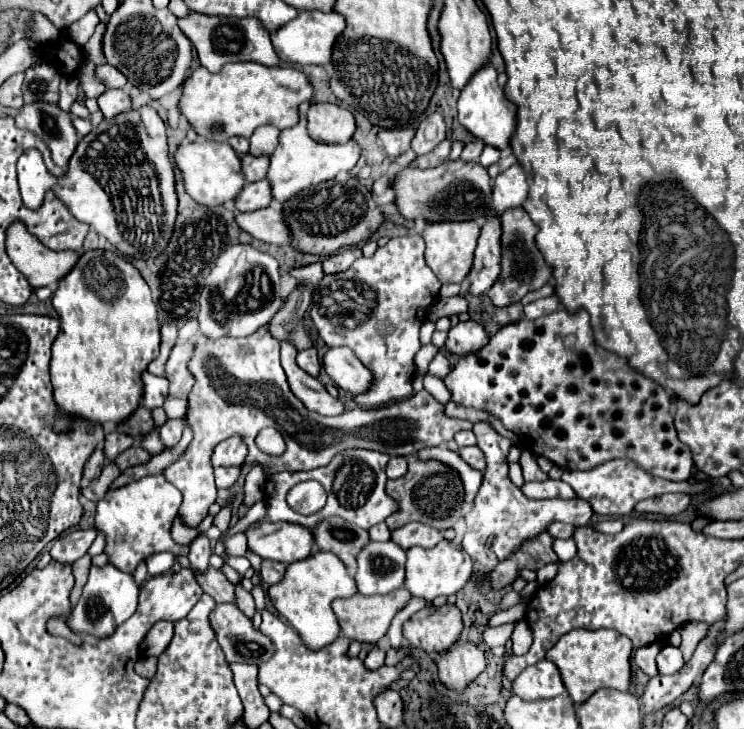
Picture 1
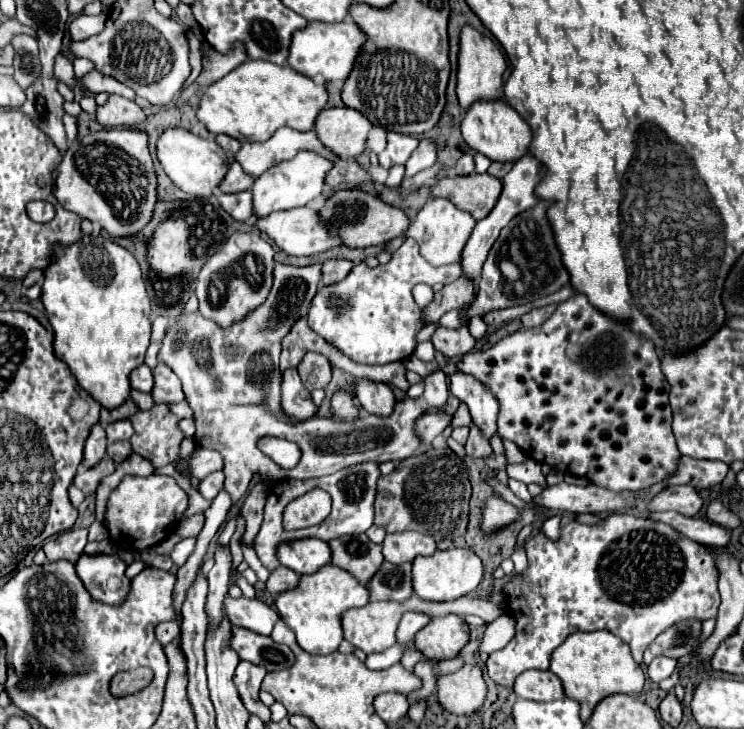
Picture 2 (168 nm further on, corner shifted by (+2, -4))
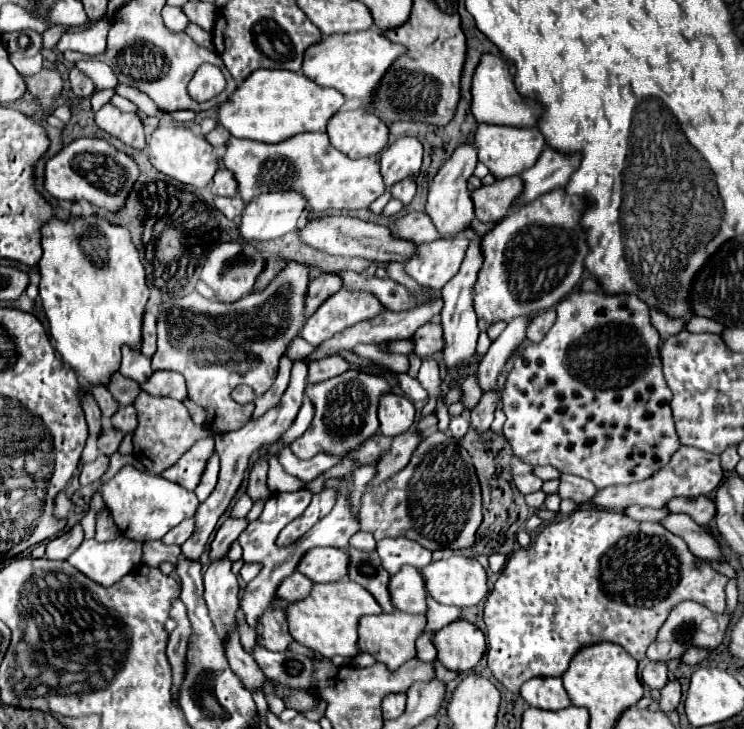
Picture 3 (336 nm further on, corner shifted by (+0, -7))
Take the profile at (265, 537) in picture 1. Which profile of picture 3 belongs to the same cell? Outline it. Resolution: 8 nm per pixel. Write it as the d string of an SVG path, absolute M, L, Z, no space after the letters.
M315 547L307 551L299 563L299 571L313 583L335 583L347 577L349 553L345 549Z

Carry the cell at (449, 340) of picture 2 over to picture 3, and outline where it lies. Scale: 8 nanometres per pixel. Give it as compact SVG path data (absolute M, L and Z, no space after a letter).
M439 317L431 319L431 323L425 323L423 327L419 327L419 331L415 331L413 335L413 343L415 343L415 353L425 359L431 357L433 353L443 349L443 331L441 331L441 323Z

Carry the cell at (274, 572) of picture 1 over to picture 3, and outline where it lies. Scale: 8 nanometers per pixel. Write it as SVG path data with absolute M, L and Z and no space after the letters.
M295 571L291 577L287 577L279 589L277 589L277 595L283 597L287 603L295 603L295 601L301 601L309 595L313 583L311 579L307 579L305 575L301 575L299 571Z

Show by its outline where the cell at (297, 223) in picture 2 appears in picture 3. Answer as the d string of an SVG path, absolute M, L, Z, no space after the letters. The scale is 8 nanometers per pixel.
M325 215L319 219L313 219L307 223L307 227L301 231L301 239L319 249L325 251L329 255L343 255L343 257L361 257L373 263L405 263L405 259L411 259L411 255L415 255L417 245L407 241L407 239L399 239L391 235L391 229L373 221L363 221L359 217L349 217L349 215Z

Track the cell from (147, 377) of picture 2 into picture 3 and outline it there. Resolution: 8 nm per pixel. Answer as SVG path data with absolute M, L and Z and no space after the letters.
M123 347L123 359L121 359L121 367L119 367L121 375L131 377L137 383L145 383L149 379L151 371L151 359L145 357L141 351Z

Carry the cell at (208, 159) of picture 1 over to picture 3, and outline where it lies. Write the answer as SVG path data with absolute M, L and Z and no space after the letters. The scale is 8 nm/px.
M185 125L155 127L147 137L147 147L149 147L149 161L157 171L193 187L207 187L219 165L213 155L213 147L207 143L207 139L195 135Z

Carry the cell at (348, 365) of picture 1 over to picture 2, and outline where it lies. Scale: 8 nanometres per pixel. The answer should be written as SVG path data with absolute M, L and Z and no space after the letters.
M355 378L353 392L363 410L377 416L389 416L395 404L395 394L389 384L373 382L369 378Z

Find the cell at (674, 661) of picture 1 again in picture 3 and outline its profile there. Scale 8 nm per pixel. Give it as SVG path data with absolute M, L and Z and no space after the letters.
M649 661L643 671L641 679L651 687L651 689L661 689L669 679L667 679L667 665L661 661Z

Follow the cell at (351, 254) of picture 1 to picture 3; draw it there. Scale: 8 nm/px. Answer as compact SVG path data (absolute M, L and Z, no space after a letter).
M317 275L311 279L307 295L305 295L305 319L309 319L323 301L329 299L329 295L337 293L341 289L341 279L337 275Z

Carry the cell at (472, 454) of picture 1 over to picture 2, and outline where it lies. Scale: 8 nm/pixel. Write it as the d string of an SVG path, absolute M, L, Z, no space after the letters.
M471 424L471 432L469 432L469 440L467 440L467 444L465 444L465 450L467 450L467 454L473 456L473 458L485 458L485 456L493 454L489 442L481 436L481 432L477 430L475 424Z

